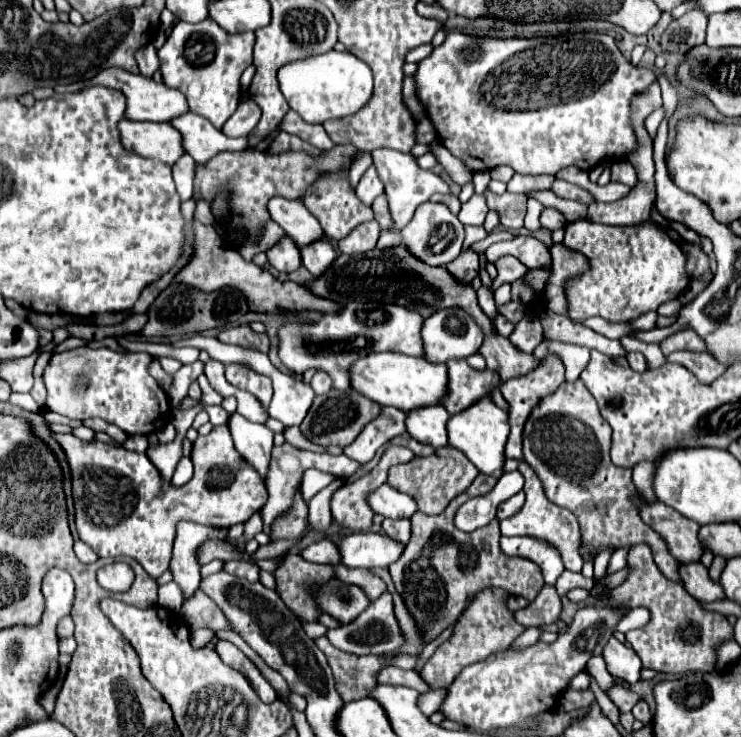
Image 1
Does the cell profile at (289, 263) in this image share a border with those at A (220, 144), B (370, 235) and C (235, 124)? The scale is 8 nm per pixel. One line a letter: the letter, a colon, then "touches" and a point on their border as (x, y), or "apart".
A: apart
B: apart
C: apart

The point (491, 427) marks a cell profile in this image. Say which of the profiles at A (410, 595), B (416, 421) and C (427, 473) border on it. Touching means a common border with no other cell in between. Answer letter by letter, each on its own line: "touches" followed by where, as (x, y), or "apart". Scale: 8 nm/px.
A: touches (489, 475)
B: touches (447, 431)
C: touches (466, 457)

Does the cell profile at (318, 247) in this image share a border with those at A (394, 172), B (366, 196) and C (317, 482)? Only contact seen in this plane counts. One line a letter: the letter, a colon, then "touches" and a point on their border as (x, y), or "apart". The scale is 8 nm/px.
A: apart
B: apart
C: apart

